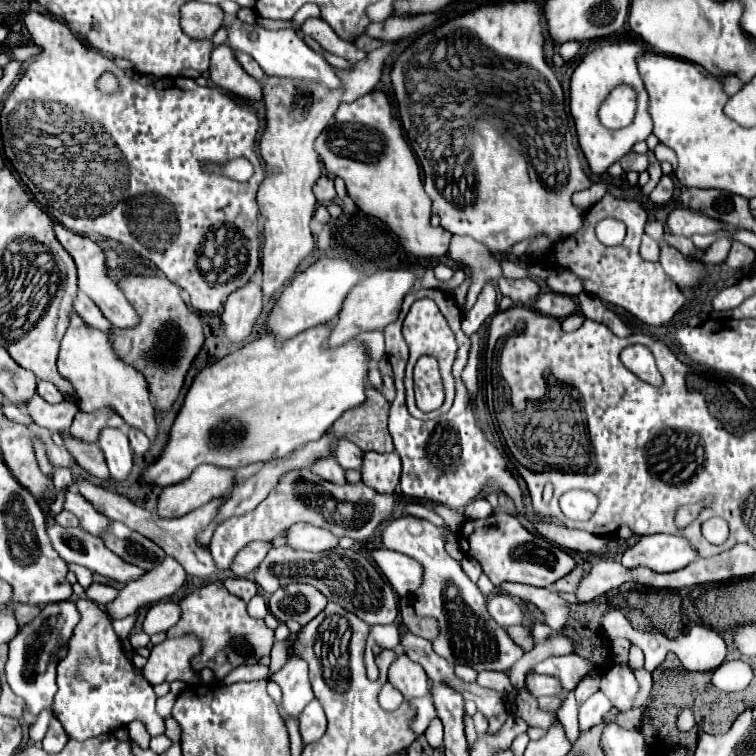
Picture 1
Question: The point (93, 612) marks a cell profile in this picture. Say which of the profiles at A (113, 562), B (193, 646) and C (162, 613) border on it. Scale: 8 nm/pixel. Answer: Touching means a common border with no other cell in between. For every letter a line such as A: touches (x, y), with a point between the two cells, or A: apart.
A: apart
B: touches (147, 680)
C: apart

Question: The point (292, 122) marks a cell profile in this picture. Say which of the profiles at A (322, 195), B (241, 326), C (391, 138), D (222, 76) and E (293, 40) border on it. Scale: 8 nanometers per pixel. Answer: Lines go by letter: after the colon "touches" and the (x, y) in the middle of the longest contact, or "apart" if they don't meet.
A: touches (313, 186)
B: touches (262, 291)
C: touches (330, 120)
D: touches (261, 92)
E: touches (312, 80)

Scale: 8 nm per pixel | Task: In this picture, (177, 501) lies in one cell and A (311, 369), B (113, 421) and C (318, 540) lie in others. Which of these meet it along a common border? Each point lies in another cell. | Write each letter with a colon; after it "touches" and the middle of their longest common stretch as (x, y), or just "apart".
A: touches (195, 468)
B: apart
C: apart

